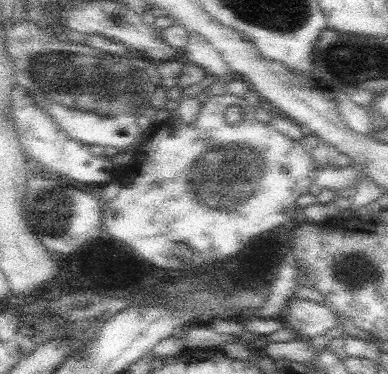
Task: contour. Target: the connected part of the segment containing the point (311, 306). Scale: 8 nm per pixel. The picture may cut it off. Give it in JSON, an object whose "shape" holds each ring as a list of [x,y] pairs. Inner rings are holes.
{"shape":[[[292,296],[282,318],[286,326],[307,340],[325,335],[330,328],[340,325],[335,311],[316,296],[311,300]]]}

